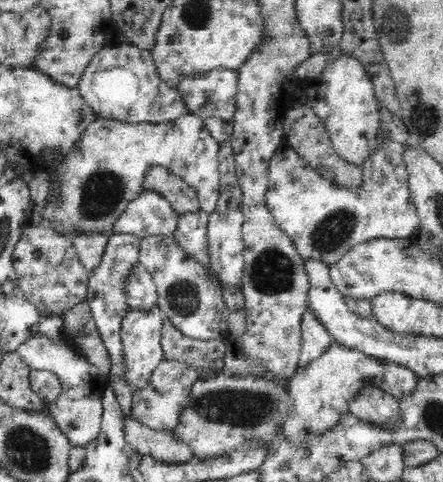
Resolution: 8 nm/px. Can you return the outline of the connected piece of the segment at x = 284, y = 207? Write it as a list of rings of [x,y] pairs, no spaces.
[[[285,143],[277,149],[276,155],[271,159],[269,167],[269,189],[266,200],[271,210],[275,223],[282,229],[287,237],[293,242],[298,254],[304,260],[315,260],[331,265],[339,261],[355,245],[375,238],[409,238],[413,228],[419,224],[418,215],[410,203],[406,187],[406,175],[404,163],[400,159],[403,147],[396,143],[385,145],[383,152],[371,157],[367,165],[363,165],[365,174],[365,187],[359,193],[345,189],[335,189],[329,179],[321,177],[314,170],[308,169],[301,156],[293,152]]]

